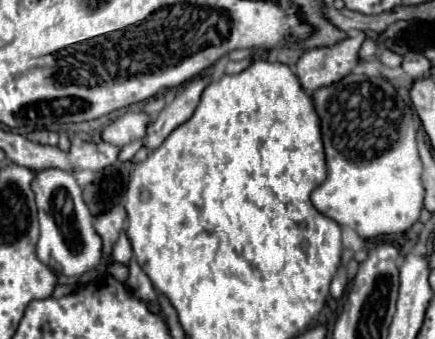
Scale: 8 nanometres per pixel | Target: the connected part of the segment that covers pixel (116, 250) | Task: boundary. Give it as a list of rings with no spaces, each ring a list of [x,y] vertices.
[[[123,231],[121,233],[121,237],[119,237],[119,241],[117,241],[117,245],[113,247],[113,263],[129,263],[129,259],[131,259],[131,243],[129,243],[129,239],[127,239],[127,233]]]

